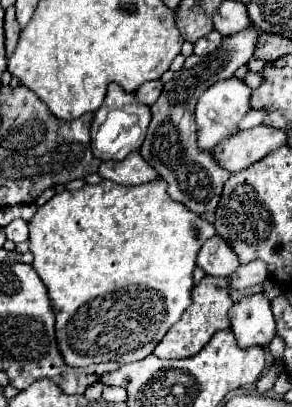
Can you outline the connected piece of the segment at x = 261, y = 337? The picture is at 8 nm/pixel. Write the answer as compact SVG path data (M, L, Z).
M253 294L233 302L229 320L239 346L267 346L275 336L271 300L263 294Z

